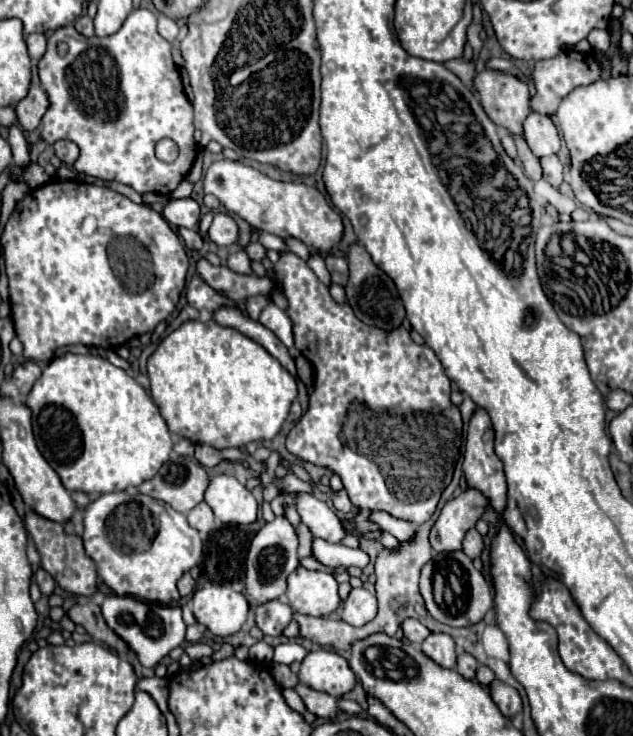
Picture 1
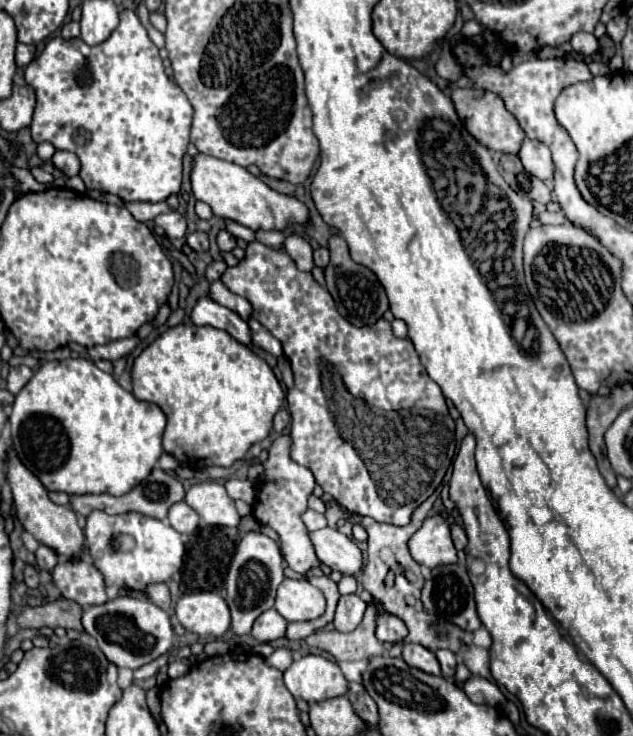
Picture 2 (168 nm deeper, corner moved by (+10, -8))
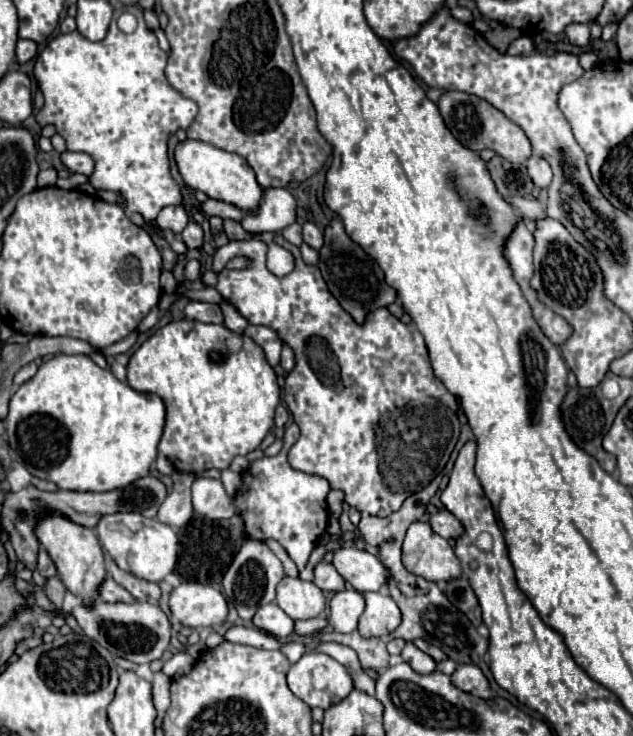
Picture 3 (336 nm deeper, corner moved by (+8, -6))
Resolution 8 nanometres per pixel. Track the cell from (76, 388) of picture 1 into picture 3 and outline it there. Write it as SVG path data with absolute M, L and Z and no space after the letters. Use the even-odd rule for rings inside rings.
M58 353L44 361L38 373L22 383L10 399L6 433L18 463L34 477L54 481L58 489L114 491L150 473L164 431L164 417L164 403L158 395L134 391L128 383L118 381L110 369L100 369L88 355Z

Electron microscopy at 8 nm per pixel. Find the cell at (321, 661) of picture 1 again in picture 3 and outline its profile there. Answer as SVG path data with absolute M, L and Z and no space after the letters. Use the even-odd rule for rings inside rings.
M310 651L310 653L304 653L300 657L300 661L290 667L290 671L288 671L288 687L306 705L328 709L330 705L342 701L352 691L352 679L350 679L348 671L338 661L330 659L324 653Z

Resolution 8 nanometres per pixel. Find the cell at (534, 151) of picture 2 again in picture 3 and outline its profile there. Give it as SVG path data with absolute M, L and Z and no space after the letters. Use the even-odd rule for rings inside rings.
M532 155L528 161L526 161L526 167L528 167L528 173L534 181L534 185L538 189L542 187L548 187L550 181L552 181L552 171L550 171L550 165L546 163L546 159L538 157L538 155Z

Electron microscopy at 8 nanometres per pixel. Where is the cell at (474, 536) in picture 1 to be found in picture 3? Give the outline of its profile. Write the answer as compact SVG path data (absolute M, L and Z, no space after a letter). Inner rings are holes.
M440 509L440 513L432 515L430 525L444 539L458 539L458 535L462 535L462 523L448 509Z

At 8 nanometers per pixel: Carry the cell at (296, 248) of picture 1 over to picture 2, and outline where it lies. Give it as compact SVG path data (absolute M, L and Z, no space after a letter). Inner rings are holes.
M256 231L256 241L268 245L268 247L284 247L284 233L282 231Z

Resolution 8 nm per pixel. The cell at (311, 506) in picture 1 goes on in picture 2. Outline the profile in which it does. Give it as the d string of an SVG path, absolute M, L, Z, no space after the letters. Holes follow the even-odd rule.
M324 527L320 531L310 533L310 537L312 537L318 559L326 567L350 577L358 577L362 573L364 559L360 549L352 539L342 535L338 529Z

